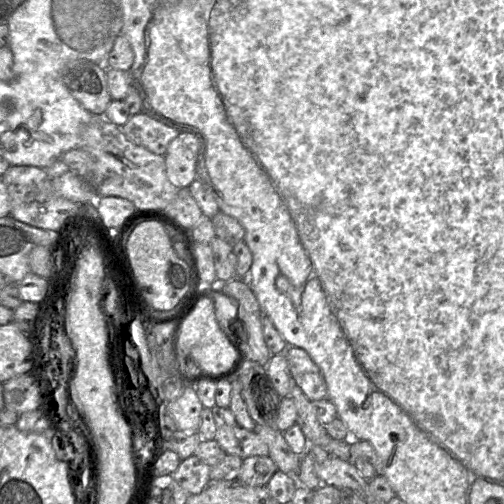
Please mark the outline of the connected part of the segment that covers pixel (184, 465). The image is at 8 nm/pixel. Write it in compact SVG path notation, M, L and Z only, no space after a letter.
M192 455L188 457L187 459L184 459L181 461L180 465L176 469L176 471L173 474L167 474L172 475L173 478L189 493L189 495L195 495L200 493L204 487L207 485L207 483L210 480L210 466L204 463L201 459L199 459L197 456Z

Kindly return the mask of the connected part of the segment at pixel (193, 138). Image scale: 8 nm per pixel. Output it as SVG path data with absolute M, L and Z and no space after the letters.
M180 131L164 154L169 180L177 188L188 188L197 178L199 137L190 131Z

